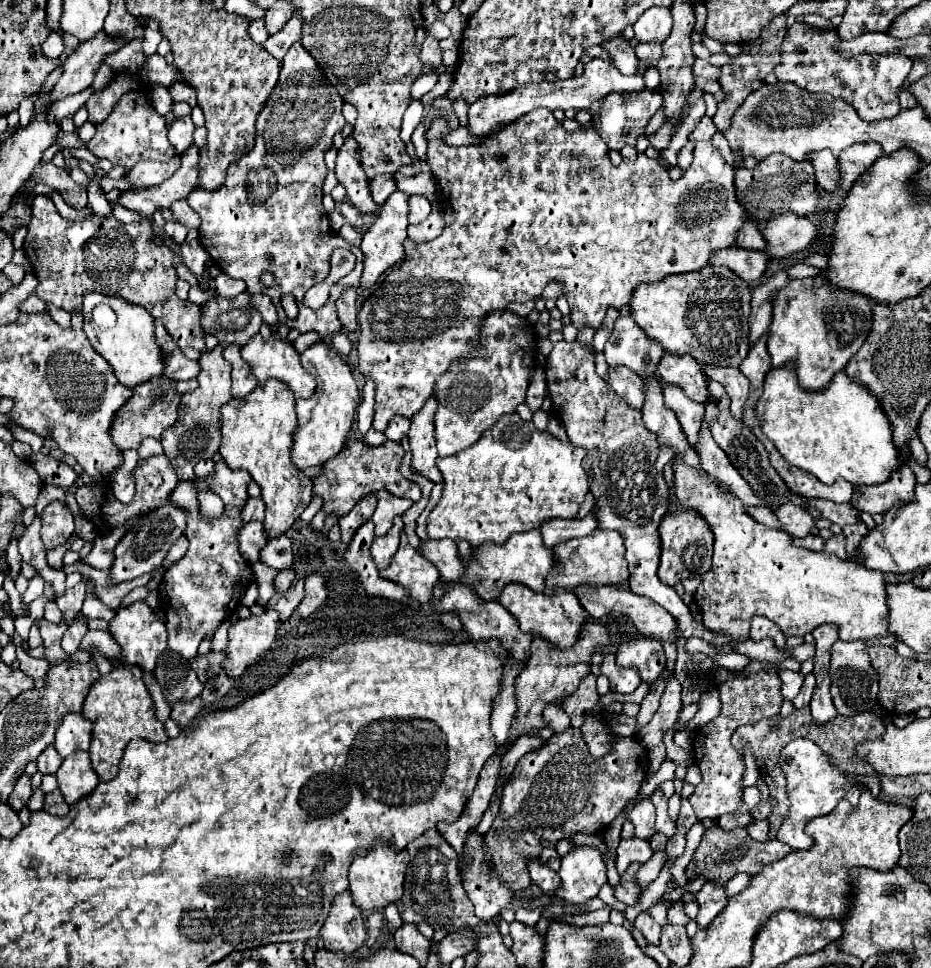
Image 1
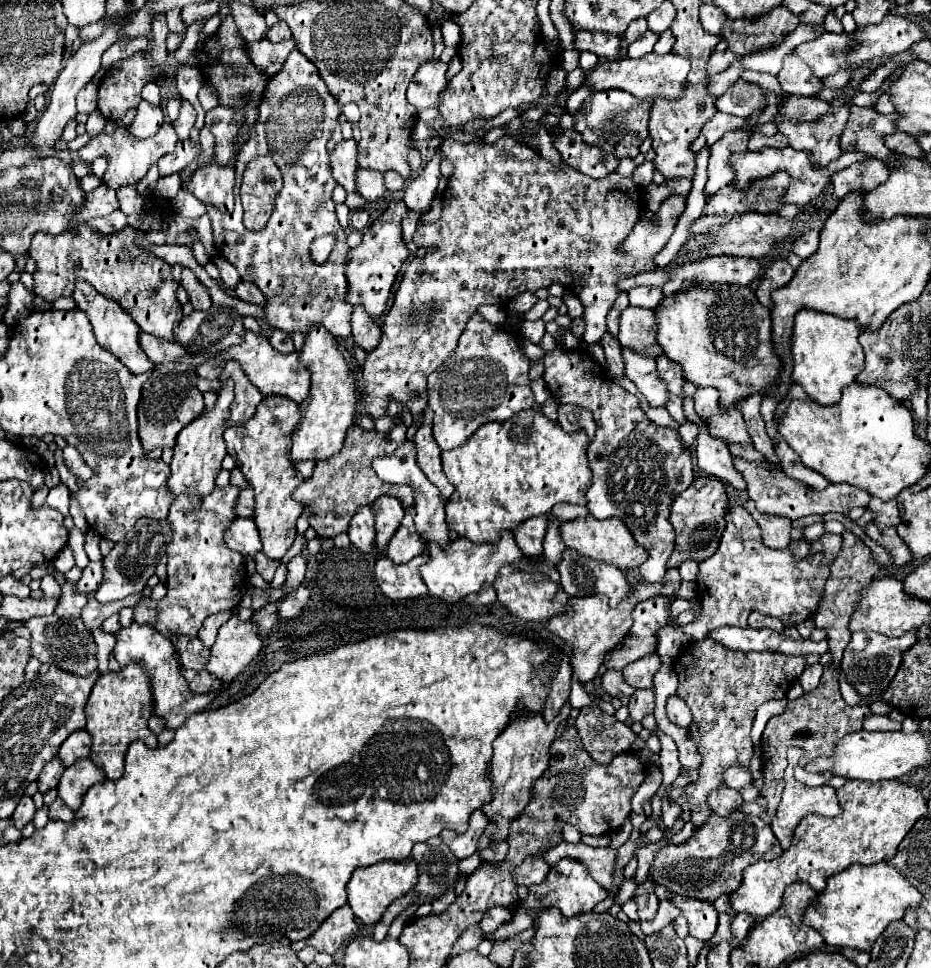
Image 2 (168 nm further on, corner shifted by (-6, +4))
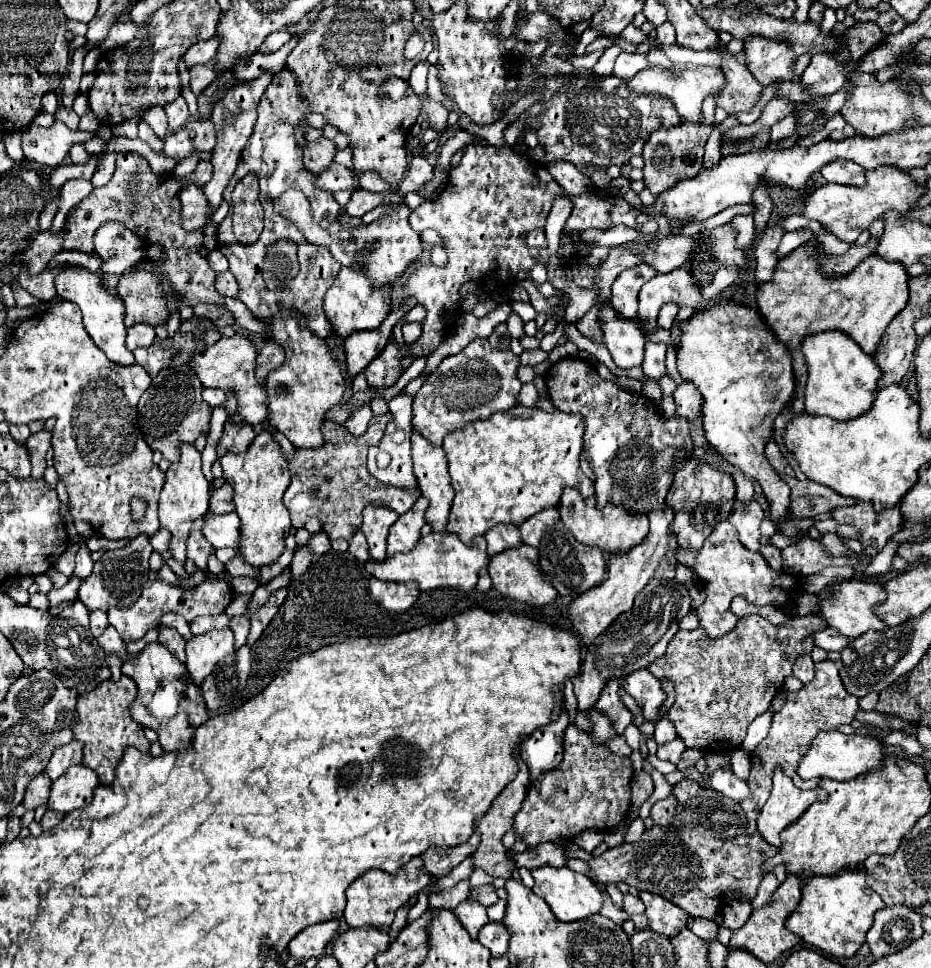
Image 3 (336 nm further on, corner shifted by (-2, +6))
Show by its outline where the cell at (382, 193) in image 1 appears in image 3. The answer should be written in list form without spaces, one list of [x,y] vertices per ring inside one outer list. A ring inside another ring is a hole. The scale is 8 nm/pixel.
[[[333,163],[329,167],[329,171],[323,171],[323,175],[317,177],[321,187],[327,187],[327,191],[335,193],[335,191],[355,191],[357,183],[359,183],[359,173],[355,173],[353,169],[347,169],[339,163]]]

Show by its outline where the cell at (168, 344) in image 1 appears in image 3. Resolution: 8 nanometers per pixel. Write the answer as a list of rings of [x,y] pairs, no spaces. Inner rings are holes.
[[[133,325],[127,329],[127,349],[135,351],[139,347],[149,347],[155,339],[155,331],[151,325]]]

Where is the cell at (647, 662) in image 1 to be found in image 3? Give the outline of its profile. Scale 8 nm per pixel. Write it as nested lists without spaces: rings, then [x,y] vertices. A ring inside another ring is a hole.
[[[637,669],[621,679],[621,687],[643,707],[645,721],[655,721],[659,705],[667,699],[661,681],[647,669]]]

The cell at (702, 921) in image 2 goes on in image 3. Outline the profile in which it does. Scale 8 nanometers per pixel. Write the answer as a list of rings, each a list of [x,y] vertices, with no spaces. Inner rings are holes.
[[[639,893],[639,897],[647,905],[645,913],[649,917],[649,925],[653,931],[663,933],[667,937],[675,937],[683,927],[689,925],[691,915],[687,915],[687,911],[679,909],[677,905],[671,905],[671,901],[651,893]]]

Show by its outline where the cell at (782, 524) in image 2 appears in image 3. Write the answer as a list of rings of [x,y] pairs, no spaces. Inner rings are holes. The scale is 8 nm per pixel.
[[[749,501],[745,505],[737,505],[733,509],[733,513],[729,515],[729,521],[733,523],[733,527],[739,531],[739,539],[741,543],[751,549],[751,551],[759,551],[759,539],[761,539],[761,531],[759,531],[759,523],[765,519],[763,509],[759,507],[757,501]]]

